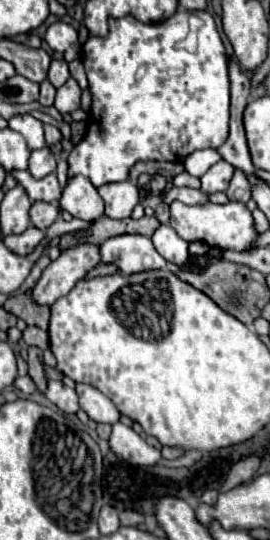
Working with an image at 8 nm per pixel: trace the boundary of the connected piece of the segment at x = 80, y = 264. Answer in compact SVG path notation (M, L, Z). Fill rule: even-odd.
M82 242L60 252L60 256L50 262L42 272L42 278L36 282L32 298L38 304L52 306L58 298L66 296L78 280L82 280L92 268L100 264L100 246Z

